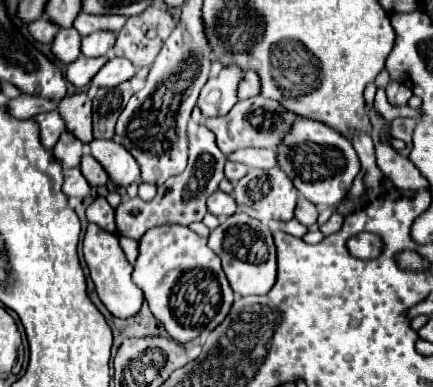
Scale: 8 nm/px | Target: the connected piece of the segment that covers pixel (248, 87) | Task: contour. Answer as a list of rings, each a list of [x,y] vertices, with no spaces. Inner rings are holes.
[[[247,71],[245,79],[239,85],[239,99],[247,99],[261,93],[261,79],[255,71]]]

